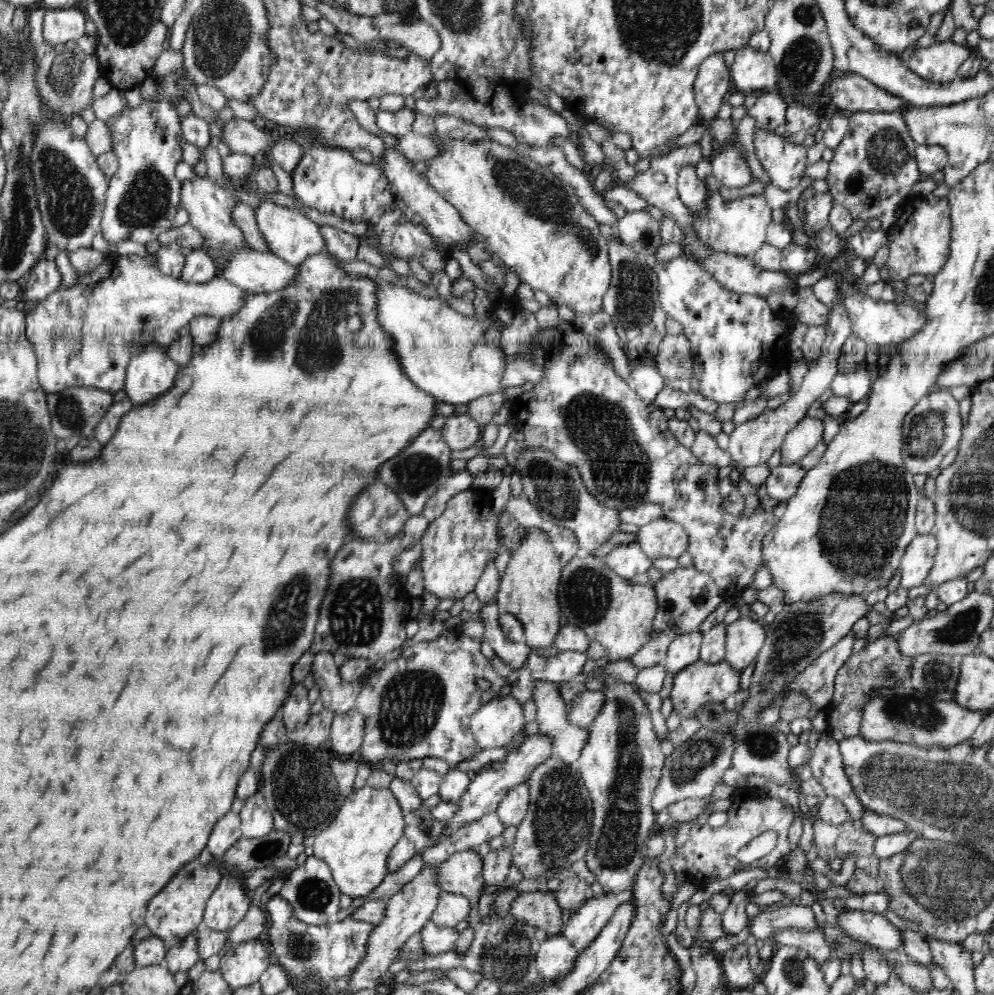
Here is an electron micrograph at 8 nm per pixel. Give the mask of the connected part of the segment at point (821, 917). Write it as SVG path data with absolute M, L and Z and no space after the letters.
M814 901L812 911L816 919L816 930L808 932L800 932L786 928L780 930L778 934L772 936L772 941L775 946L788 945L793 947L801 947L817 962L820 971L824 968L824 964L830 958L830 943L824 939L824 929L826 924L826 914L822 906Z

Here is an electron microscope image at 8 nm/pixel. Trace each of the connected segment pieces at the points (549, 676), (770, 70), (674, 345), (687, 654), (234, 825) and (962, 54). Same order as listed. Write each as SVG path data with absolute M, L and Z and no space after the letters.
M560 651L556 656L544 657L531 653L526 665L534 680L544 682L568 682L582 673L587 654L575 651Z
M750 46L736 49L734 64L729 67L733 90L743 94L776 90L777 73L769 52L761 52Z
M666 334L658 346L655 365L666 380L694 377L694 359L690 353L690 341L684 334Z
M696 630L692 633L678 636L667 649L667 657L663 662L665 672L678 674L686 666L699 659L702 644L702 633Z
M231 810L216 822L216 828L210 832L210 840L208 840L208 850L212 857L223 856L241 837L240 826L240 815Z
M951 40L939 42L917 50L907 67L920 79L948 83L958 78L960 66L971 56L969 49L968 46L955 44Z

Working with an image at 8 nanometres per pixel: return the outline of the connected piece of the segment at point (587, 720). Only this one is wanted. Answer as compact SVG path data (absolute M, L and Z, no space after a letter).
M586 689L579 692L571 702L571 708L568 710L568 720L572 725L586 727L596 720L600 714L602 706L606 702L604 691L591 691Z

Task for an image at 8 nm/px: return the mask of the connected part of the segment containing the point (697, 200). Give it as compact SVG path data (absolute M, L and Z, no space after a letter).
M695 164L685 165L680 170L677 178L677 189L680 200L691 212L698 212L698 210L706 208L708 187L706 187L704 181L698 179Z

